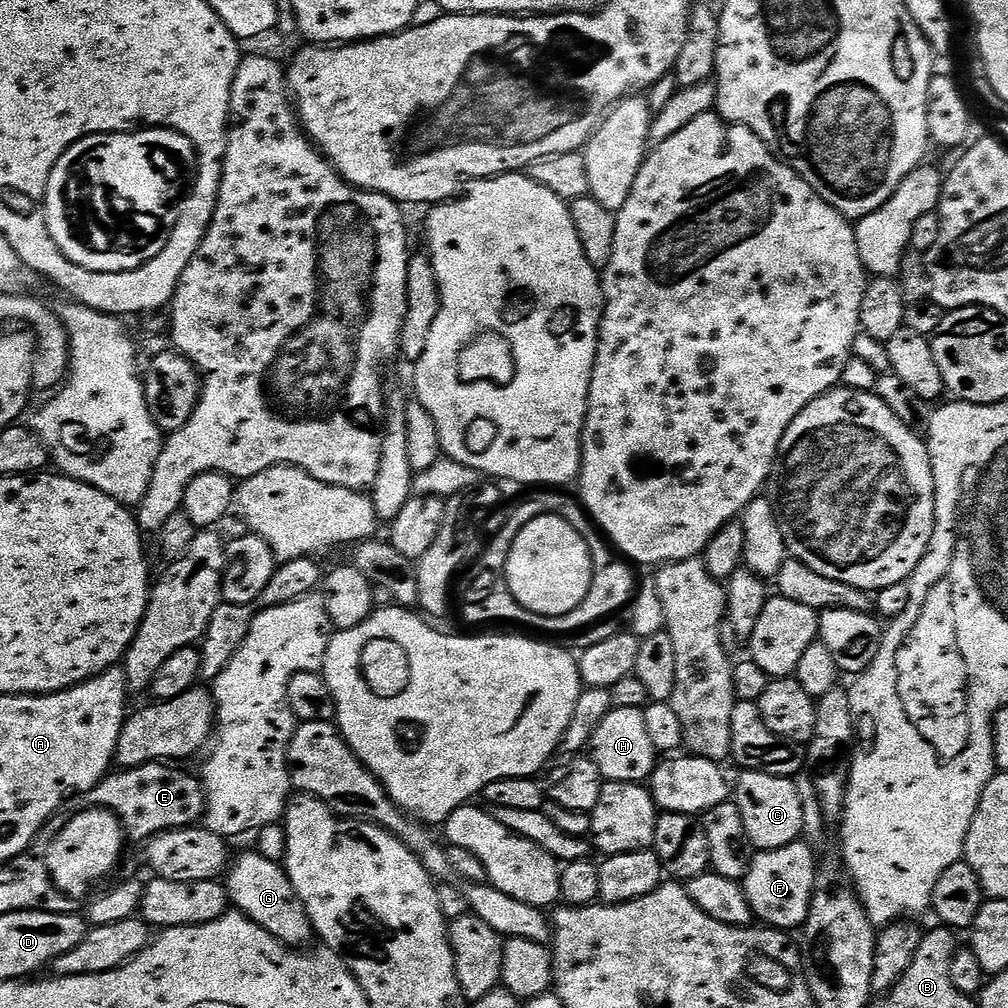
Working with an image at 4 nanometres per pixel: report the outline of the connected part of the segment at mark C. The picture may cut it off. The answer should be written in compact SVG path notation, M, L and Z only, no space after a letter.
M747 770L739 774L741 776L736 782L734 780L734 803L742 814L742 822L746 826L746 834L753 849L761 852L778 850L801 839L805 831L804 803L796 789L796 780Z

